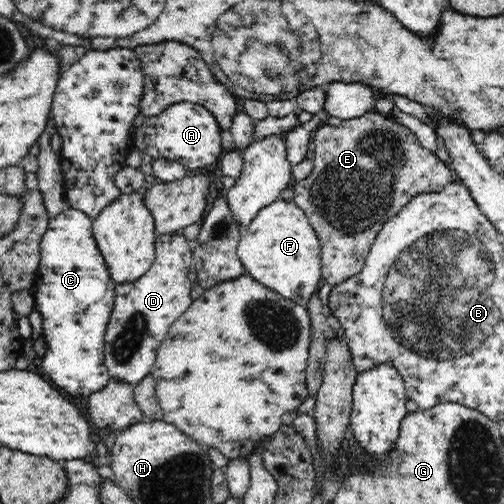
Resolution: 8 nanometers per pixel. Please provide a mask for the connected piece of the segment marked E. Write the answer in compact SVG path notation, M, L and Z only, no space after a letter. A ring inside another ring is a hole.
M374 110L345 120L340 126L321 126L314 132L311 144L314 151L312 172L300 181L293 181L291 187L294 201L319 235L322 282L331 287L359 275L385 222L408 204L415 194L440 190L446 183L456 180L447 163L422 146L408 127L398 124L389 114Z

